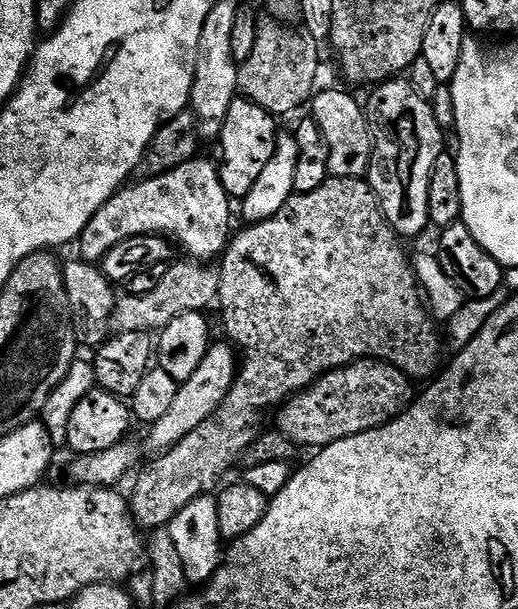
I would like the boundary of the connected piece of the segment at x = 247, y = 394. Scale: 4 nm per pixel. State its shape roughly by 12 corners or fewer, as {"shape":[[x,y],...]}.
{"shape":[[364,178],[293,193],[222,255],[243,358],[139,471],[167,527],[264,413],[357,360],[432,380],[440,334]]}

